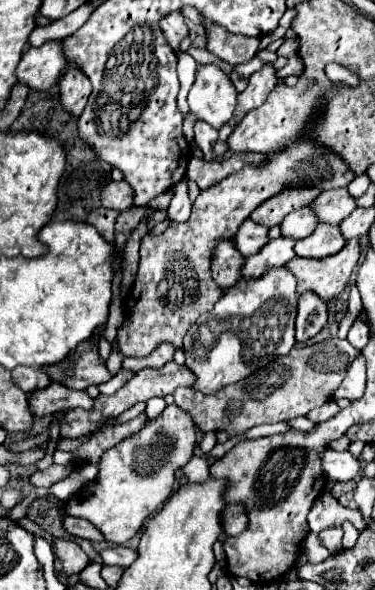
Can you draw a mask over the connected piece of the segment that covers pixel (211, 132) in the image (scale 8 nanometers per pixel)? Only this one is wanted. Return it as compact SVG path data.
M197 120L197 122L195 122L195 142L197 142L197 146L203 150L203 154L205 154L203 160L209 162L209 160L215 158L211 146L217 142L217 130L215 130L213 126L209 126L207 122Z

